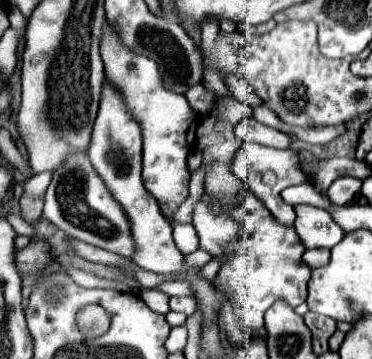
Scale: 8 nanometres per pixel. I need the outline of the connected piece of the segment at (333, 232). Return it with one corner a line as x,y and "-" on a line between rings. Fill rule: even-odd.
304,203
294,205
294,211
298,215
294,229
306,249
314,249
314,247
332,249
344,239
346,233
342,231
340,225
334,223
334,219
326,211

